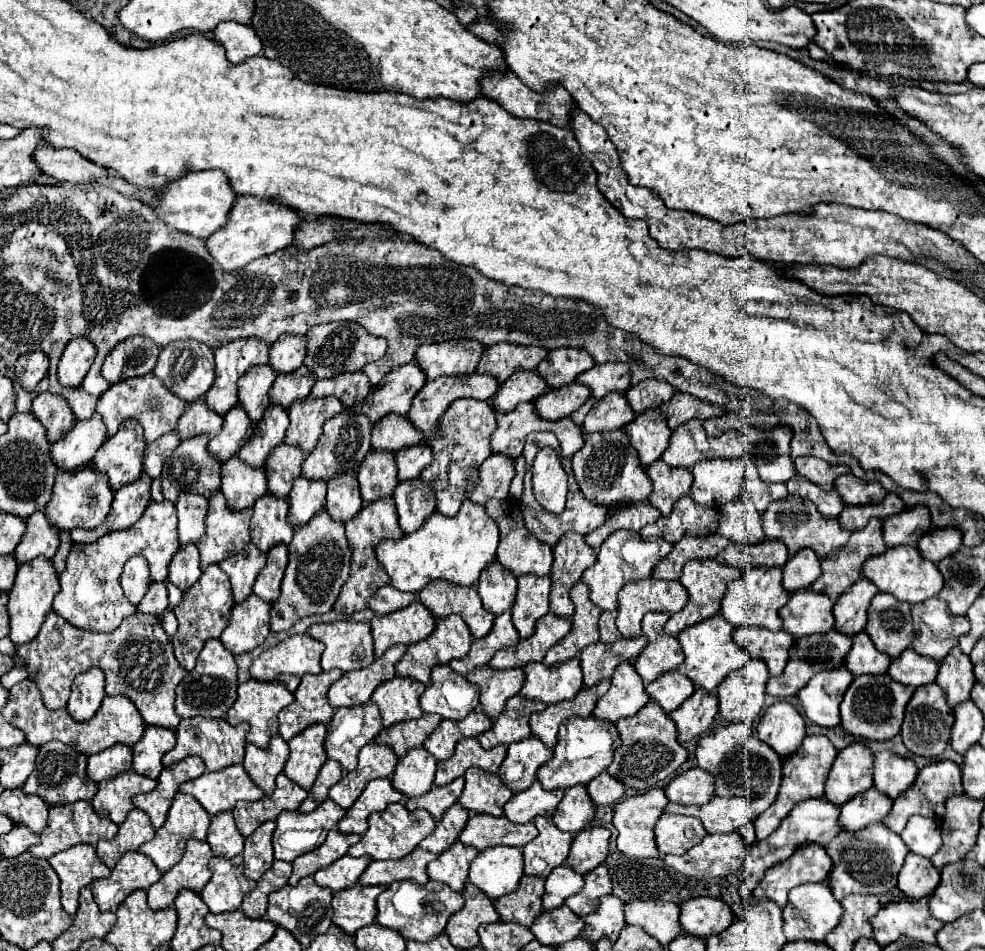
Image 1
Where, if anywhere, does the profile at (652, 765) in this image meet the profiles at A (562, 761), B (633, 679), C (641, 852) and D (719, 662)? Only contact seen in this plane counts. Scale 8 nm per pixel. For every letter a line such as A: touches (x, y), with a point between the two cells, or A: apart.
A: touches (618, 747)
B: touches (633, 714)
C: touches (648, 789)
D: apart

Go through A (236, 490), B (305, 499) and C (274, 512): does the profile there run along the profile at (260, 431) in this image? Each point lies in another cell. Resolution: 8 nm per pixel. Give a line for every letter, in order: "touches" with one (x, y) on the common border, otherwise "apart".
A: touches (247, 462)
B: apart
C: apart

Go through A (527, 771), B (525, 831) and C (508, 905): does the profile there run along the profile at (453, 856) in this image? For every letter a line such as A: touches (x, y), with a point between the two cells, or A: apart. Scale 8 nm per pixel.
A: apart
B: touches (469, 845)
C: apart

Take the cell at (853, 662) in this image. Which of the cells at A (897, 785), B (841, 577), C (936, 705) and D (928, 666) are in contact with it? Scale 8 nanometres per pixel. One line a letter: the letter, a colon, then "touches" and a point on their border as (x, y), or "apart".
A: apart
B: apart
C: apart
D: touches (889, 666)

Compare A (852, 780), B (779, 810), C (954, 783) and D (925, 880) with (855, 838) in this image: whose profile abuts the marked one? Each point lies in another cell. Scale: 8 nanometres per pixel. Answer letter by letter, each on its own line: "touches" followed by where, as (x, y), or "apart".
A: apart
B: apart
C: touches (889, 828)
D: touches (900, 870)

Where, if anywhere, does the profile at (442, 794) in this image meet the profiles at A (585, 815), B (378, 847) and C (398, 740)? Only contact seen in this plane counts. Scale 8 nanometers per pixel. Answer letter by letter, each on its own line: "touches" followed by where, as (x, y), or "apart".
A: apart
B: touches (419, 808)
C: apart

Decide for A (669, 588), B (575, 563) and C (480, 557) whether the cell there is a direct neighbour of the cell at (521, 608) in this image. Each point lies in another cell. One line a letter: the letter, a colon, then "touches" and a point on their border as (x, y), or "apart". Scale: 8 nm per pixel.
A: apart
B: touches (549, 593)
C: apart

